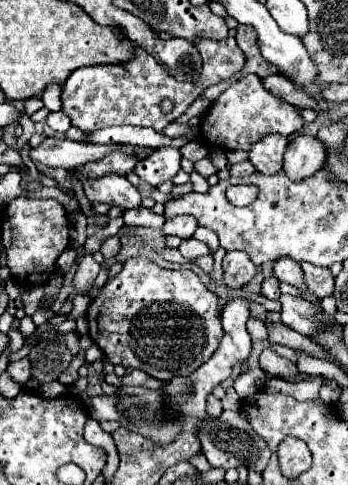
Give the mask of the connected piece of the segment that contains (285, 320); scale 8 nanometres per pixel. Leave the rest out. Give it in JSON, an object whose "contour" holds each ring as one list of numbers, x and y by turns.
{"contour":[[281,295,279,301,281,301,281,323,283,325,287,325,289,329,305,337,317,337,323,323,317,317,317,309,313,305,293,295]]}

